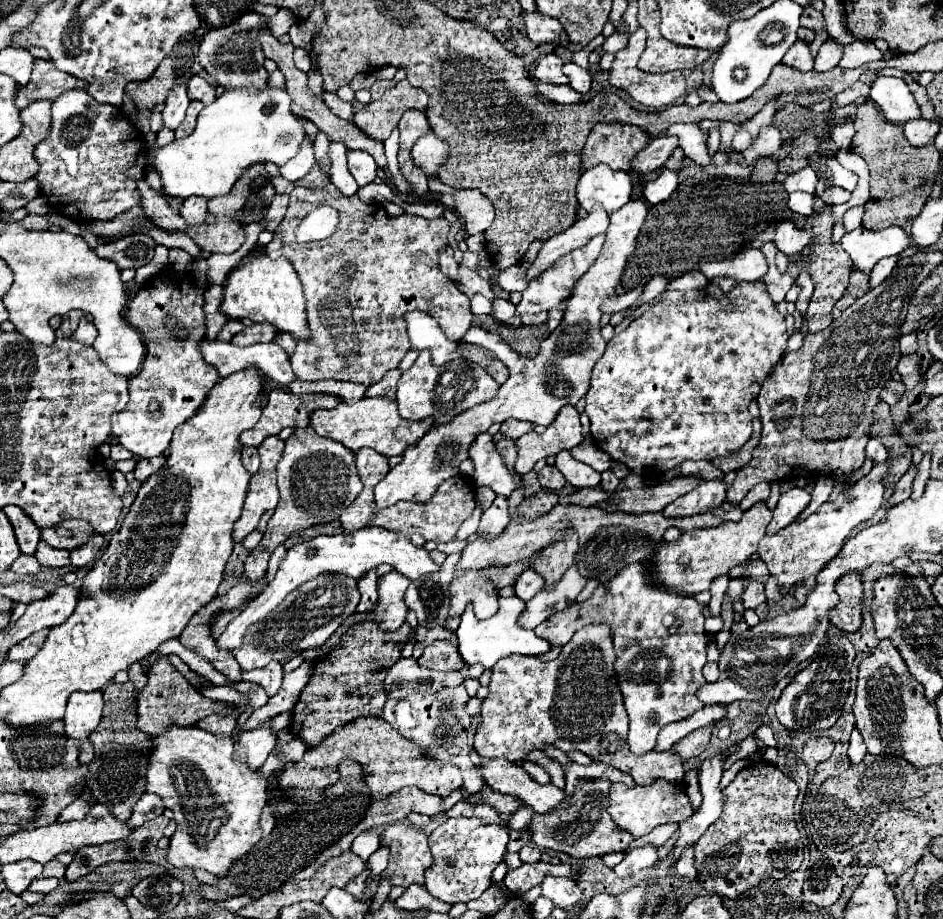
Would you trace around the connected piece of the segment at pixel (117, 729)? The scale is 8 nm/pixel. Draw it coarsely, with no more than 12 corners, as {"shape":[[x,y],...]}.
{"shape":[[133,683],[103,691],[95,759],[97,803],[129,821],[145,793],[149,735],[137,729]]}

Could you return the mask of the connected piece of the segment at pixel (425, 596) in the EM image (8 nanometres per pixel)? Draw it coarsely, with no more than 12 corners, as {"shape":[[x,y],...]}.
{"shape":[[449,555],[435,575],[411,581],[405,605],[419,625],[449,617],[449,583],[461,555]]}

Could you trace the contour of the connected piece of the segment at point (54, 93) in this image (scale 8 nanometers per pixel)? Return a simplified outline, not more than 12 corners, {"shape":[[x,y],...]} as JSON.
{"shape":[[37,59],[27,87],[19,87],[17,107],[53,101],[69,89],[87,89],[51,61]]}

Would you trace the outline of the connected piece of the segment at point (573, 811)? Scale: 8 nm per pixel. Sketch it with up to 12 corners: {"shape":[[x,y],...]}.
{"shape":[[581,781],[555,815],[535,815],[533,843],[573,859],[633,841],[607,811],[611,783]]}

